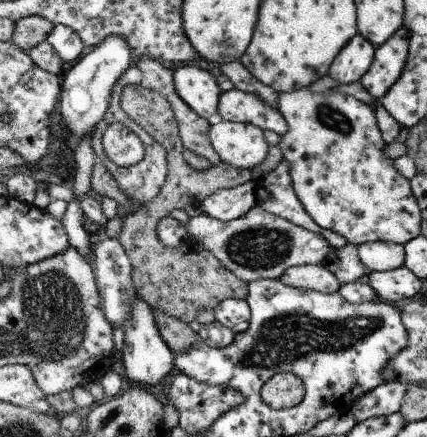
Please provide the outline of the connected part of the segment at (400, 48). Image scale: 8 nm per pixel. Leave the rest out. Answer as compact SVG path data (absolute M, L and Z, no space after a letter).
M402 25L384 45L377 47L372 68L360 80L374 99L385 96L400 78L408 58L409 36L408 28Z

